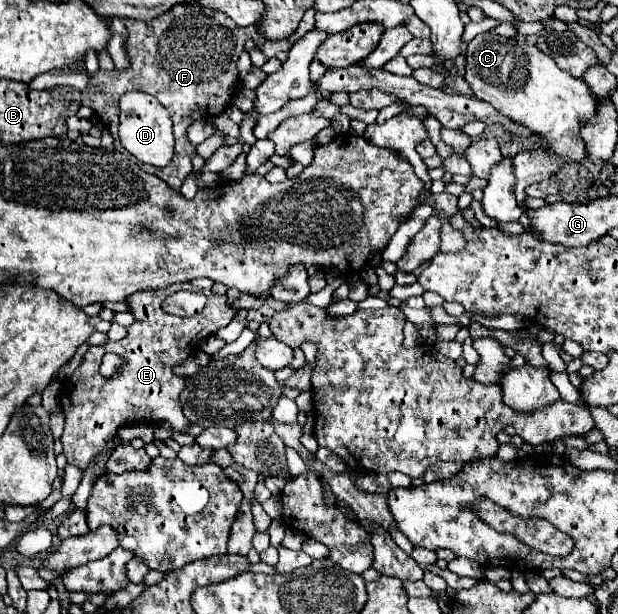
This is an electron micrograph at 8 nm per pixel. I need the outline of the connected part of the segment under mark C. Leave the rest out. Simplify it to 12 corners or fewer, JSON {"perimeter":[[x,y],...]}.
{"perimeter":[[486,32],[468,44],[474,96],[542,138],[512,160],[526,186],[586,156],[584,80],[534,44]]}

